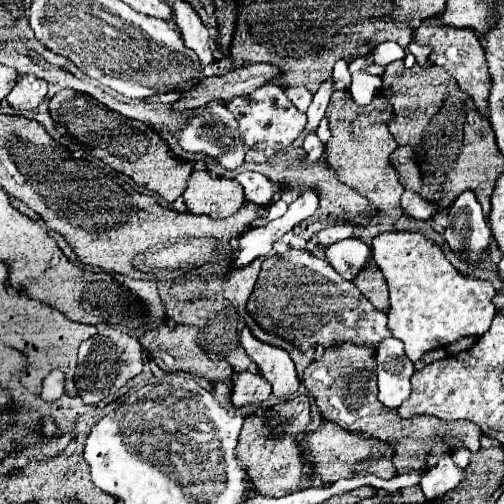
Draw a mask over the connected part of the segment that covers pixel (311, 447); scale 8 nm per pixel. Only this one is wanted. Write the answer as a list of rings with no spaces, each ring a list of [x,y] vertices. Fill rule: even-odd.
[[[324,420],[318,430],[308,432],[304,442],[304,456],[310,466],[314,466],[314,474],[320,476],[322,484],[332,484],[340,478],[354,478],[354,476],[368,476],[374,474],[378,478],[392,478],[396,476],[394,454],[396,448],[384,440],[374,440],[374,436],[366,438],[360,432],[350,432],[338,426],[336,422]]]

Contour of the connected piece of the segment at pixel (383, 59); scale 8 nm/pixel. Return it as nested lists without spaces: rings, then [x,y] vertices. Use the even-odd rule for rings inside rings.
[[[382,42],[374,48],[374,64],[376,66],[388,66],[390,62],[402,60],[404,56],[406,56],[404,48],[398,46],[396,42]]]

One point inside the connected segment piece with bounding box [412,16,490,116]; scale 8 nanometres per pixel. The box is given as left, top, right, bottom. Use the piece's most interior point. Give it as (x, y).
(458, 50)

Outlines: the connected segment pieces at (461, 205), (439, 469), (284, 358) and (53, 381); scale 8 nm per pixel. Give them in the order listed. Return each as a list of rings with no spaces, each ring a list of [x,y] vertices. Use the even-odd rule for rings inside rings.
[[[464,190],[448,208],[444,240],[454,252],[460,252],[462,258],[470,262],[476,262],[488,248],[490,226],[472,190]]]
[[[444,454],[444,456],[440,456],[438,464],[424,474],[420,488],[428,500],[434,500],[434,498],[442,498],[450,490],[458,488],[458,484],[462,480],[464,480],[464,468],[454,466],[452,454]]]
[[[246,326],[240,334],[240,342],[246,354],[258,364],[262,376],[272,384],[272,392],[278,398],[290,398],[298,390],[300,380],[294,370],[294,362],[284,348],[256,340]]]
[[[54,370],[50,372],[50,376],[46,376],[40,396],[52,402],[52,400],[58,400],[62,394],[64,394],[64,374],[60,370]]]

